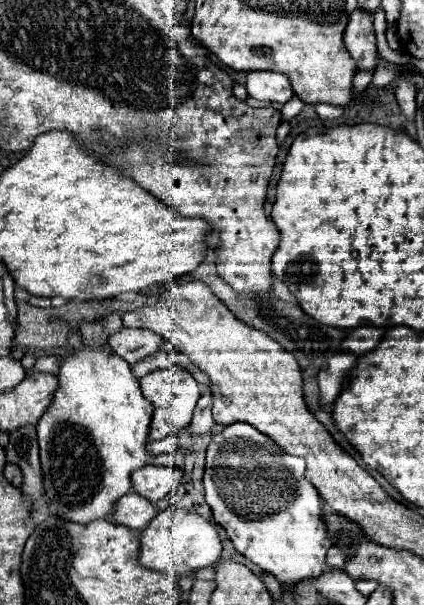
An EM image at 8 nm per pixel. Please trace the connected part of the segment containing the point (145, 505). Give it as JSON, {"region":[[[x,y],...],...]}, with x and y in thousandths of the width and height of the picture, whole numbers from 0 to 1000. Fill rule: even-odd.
{"region":[[[304,813],[290,823],[276,826],[271,833],[271,850],[267,860],[290,869],[309,869],[318,879],[337,879],[356,856],[366,856],[370,836],[328,820],[323,813]]]}

